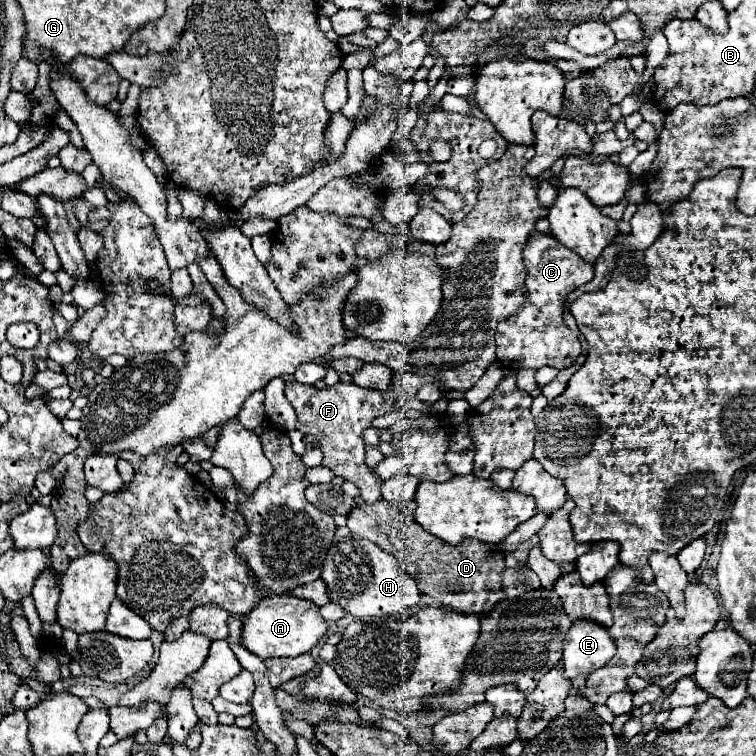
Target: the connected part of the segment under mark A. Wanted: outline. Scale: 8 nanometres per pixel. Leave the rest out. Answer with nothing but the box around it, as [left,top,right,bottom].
[240,595,326,657]

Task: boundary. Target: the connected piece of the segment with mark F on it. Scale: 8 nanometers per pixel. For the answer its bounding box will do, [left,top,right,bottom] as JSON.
[286,372,438,503]

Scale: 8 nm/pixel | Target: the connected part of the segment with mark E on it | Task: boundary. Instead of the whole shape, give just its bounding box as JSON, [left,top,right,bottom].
[562,619,616,679]

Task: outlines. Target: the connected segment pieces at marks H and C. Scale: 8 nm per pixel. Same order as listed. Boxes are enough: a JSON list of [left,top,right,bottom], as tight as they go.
[[322,527,420,619],[496,231,594,369]]

